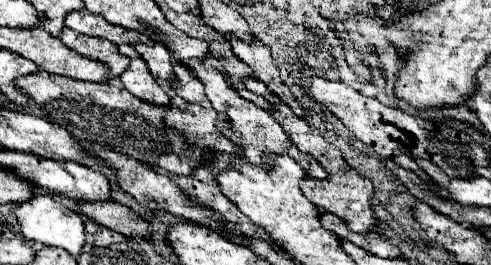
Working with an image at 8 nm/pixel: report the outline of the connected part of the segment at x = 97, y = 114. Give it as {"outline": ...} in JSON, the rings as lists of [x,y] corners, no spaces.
{"outline":[[[38,71],[34,75],[20,77],[16,83],[24,93],[28,93],[34,99],[36,105],[42,107],[48,103],[48,119],[56,125],[62,125],[74,137],[78,137],[82,141],[92,141],[104,149],[116,149],[118,153],[124,153],[138,161],[144,161],[148,167],[162,167],[176,175],[188,175],[190,169],[194,169],[196,163],[200,163],[202,155],[214,155],[214,153],[188,153],[188,149],[184,149],[184,137],[180,137],[180,133],[172,133],[172,129],[168,129],[164,125],[164,109],[166,107],[144,105],[144,101],[136,101],[136,97],[132,97],[124,89],[124,85],[120,85],[118,77],[104,81],[104,83],[90,83],[90,81],[76,81],[70,77],[60,77],[60,75],[50,75],[50,73]]]}

